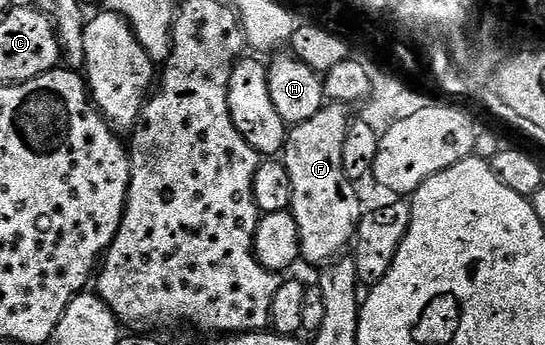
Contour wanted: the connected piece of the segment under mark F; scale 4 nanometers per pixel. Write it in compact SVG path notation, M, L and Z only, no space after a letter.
M329 102L322 110L315 112L311 120L303 120L303 124L292 127L285 140L283 161L287 173L291 175L289 210L295 216L295 224L299 224L301 258L317 266L316 268L332 263L342 252L348 251L356 239L357 226L361 223L363 205L361 206L361 198L357 195L358 187L350 182L349 177L343 172L343 140L347 140L349 131L351 121L349 110L348 105Z

